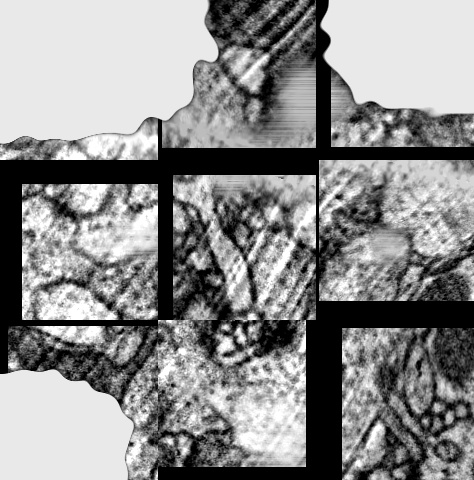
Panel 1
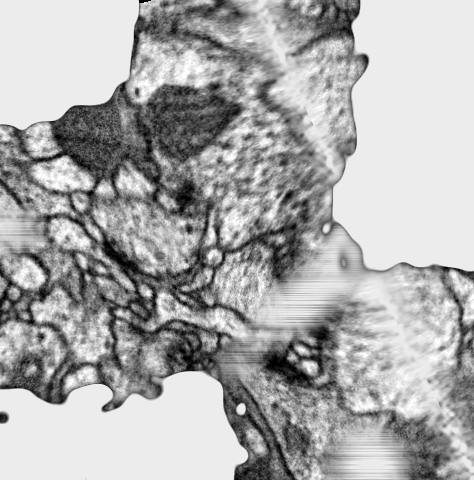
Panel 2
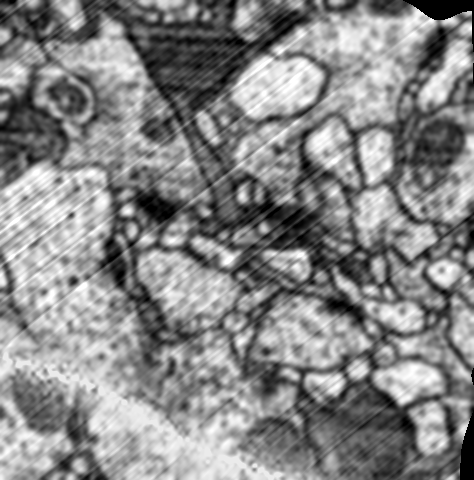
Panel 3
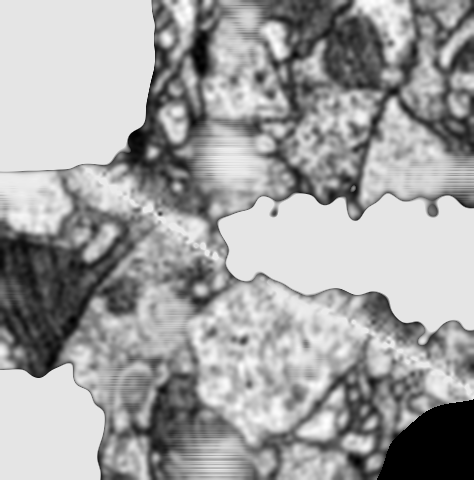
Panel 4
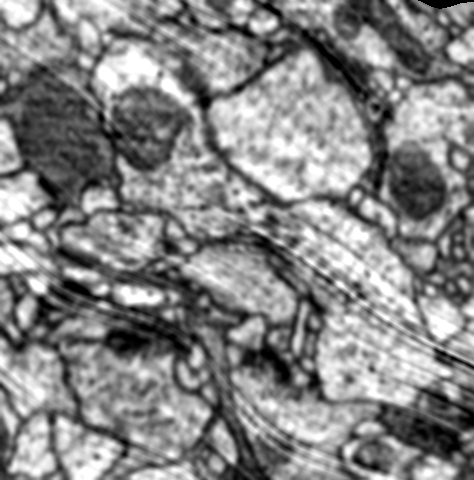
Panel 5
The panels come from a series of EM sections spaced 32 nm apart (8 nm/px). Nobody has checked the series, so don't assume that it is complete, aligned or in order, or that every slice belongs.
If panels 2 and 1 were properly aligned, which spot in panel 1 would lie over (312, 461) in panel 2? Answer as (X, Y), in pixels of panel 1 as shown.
(149, 403)

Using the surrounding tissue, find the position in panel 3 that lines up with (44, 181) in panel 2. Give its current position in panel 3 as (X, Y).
(424, 371)

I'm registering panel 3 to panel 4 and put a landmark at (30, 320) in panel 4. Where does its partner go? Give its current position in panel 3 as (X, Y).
(175, 44)

